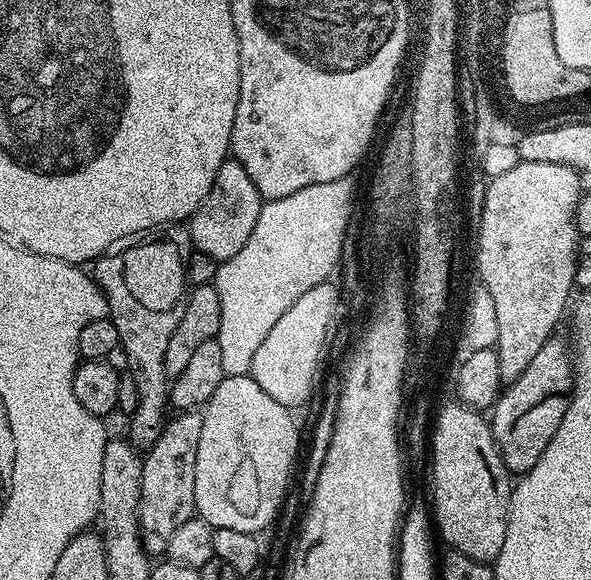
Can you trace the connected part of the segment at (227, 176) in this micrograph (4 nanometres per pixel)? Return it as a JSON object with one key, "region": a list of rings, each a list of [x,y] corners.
{"region":[[[227,159],[220,171],[216,171],[216,179],[208,195],[204,195],[200,207],[196,207],[188,219],[191,246],[219,263],[232,259],[232,255],[248,243],[248,235],[252,235],[252,227],[256,227],[256,219],[260,219],[263,204],[264,199],[260,191],[256,191],[256,183],[248,179],[248,171],[244,171],[238,161]]]}

